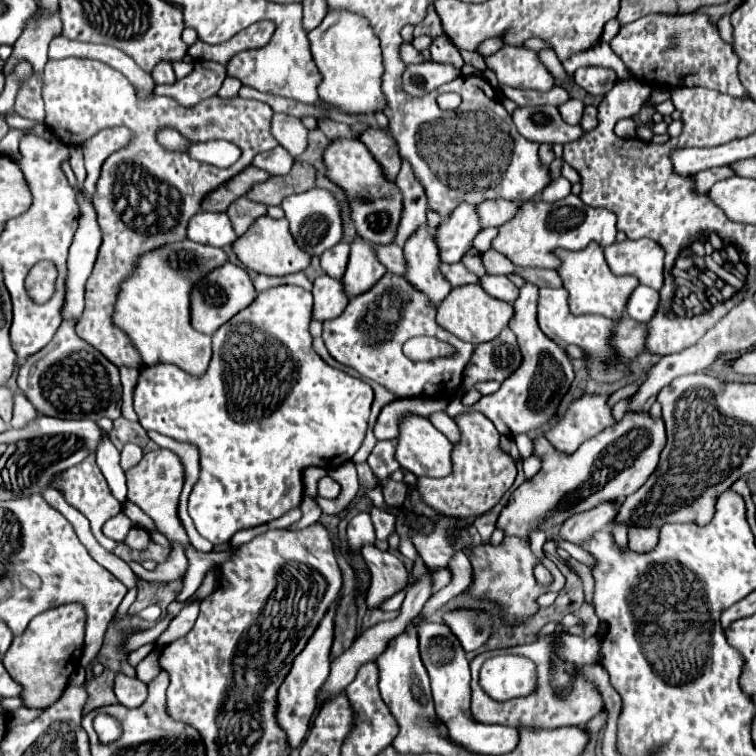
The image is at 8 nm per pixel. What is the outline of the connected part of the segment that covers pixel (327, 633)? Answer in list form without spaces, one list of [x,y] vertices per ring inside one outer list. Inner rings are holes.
[[[337,601],[329,607],[327,617],[319,623],[317,631],[313,633],[313,639],[309,639],[305,649],[297,655],[289,675],[285,677],[285,681],[281,683],[281,687],[277,691],[277,713],[275,713],[277,723],[283,731],[287,731],[289,743],[291,743],[293,749],[299,747],[299,743],[303,741],[303,737],[309,729],[309,721],[311,721],[311,715],[315,711],[317,691],[321,689],[321,683],[325,683],[325,679],[329,675],[329,649],[331,649],[331,643],[333,643],[333,613],[335,613],[335,607],[337,607]]]

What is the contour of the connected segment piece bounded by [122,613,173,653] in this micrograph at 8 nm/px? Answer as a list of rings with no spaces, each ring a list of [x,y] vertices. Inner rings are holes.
[[[167,613],[166,616],[162,618],[161,621],[159,621],[153,628],[131,635],[123,644],[123,650],[126,653],[131,653],[147,643],[156,641],[161,633],[167,629],[172,619],[173,615],[171,615],[171,613]]]

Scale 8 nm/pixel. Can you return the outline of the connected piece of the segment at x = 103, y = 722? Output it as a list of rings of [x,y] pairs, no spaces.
[[[99,713],[95,719],[93,719],[93,727],[95,727],[95,733],[99,737],[99,741],[103,745],[109,745],[109,743],[115,743],[119,737],[121,737],[121,725],[115,717],[111,715],[105,715],[105,713]]]

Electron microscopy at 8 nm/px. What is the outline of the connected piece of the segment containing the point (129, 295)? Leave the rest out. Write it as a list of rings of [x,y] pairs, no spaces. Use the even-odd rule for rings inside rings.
[[[181,241],[173,243],[171,247],[161,247],[157,251],[145,253],[137,269],[129,279],[125,279],[121,293],[115,303],[115,323],[131,337],[135,347],[139,349],[145,365],[157,365],[157,363],[171,363],[179,365],[179,369],[187,371],[189,375],[201,377],[211,361],[211,337],[195,331],[191,327],[191,289],[201,281],[205,275],[209,275],[213,269],[221,267],[227,263],[227,253],[223,249],[211,247],[211,245],[201,245],[195,241]]]

